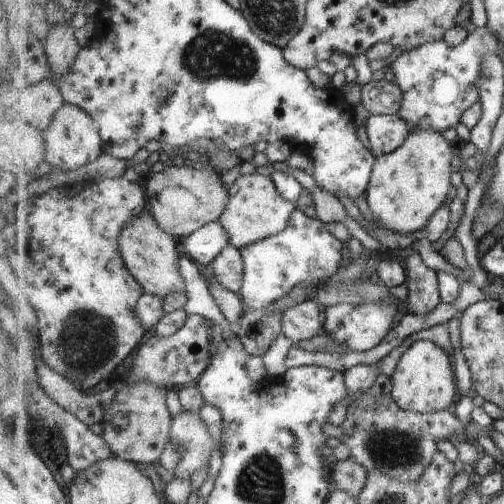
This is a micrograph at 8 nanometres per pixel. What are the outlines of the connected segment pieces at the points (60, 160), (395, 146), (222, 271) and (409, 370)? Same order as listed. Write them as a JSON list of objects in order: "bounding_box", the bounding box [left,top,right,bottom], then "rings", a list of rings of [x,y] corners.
[{"bounding_box":[44,103,105,171],"rings":[[[66,103],[55,114],[53,123],[45,130],[44,136],[47,142],[46,164],[50,162],[58,170],[60,168],[64,168],[64,171],[78,170],[80,166],[98,160],[105,152],[105,142],[93,115],[81,106],[70,103]]]},{"bounding_box":[366,115,411,157],"rings":[[[372,115],[366,123],[371,149],[379,157],[398,150],[411,135],[409,122],[398,115]]]},{"bounding_box":[212,246,245,293],"rings":[[[228,246],[212,264],[215,275],[226,288],[240,293],[245,282],[245,260],[238,247]]]},{"bounding_box":[393,340,458,413],"rings":[[[417,340],[399,362],[393,374],[395,401],[407,411],[435,413],[454,409],[458,402],[458,384],[452,355],[432,340]]]}]

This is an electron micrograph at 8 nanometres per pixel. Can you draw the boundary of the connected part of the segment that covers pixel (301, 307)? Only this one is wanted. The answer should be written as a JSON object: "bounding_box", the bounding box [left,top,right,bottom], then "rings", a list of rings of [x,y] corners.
{"bounding_box":[283,299,325,343],"rings":[[[308,299],[285,312],[283,332],[295,343],[300,340],[310,340],[316,334],[325,334],[324,313],[318,304],[318,301]]]}

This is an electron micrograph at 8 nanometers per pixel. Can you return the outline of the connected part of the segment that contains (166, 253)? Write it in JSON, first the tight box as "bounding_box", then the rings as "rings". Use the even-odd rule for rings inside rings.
{"bounding_box":[119,207,187,298],"rings":[[[150,207],[125,226],[119,241],[126,264],[141,282],[141,285],[145,287],[146,292],[164,298],[173,290],[184,289],[187,292],[185,278],[180,272],[182,252],[179,250],[179,245],[181,245],[181,241],[160,226]]]}

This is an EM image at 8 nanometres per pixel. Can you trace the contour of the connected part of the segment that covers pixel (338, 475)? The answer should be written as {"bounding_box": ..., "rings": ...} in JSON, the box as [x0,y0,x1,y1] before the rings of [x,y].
{"bounding_box":[332,458,369,502],"rings":[[[352,458],[336,462],[333,467],[332,478],[337,488],[349,492],[360,502],[362,491],[366,488],[369,472],[368,469]]]}

